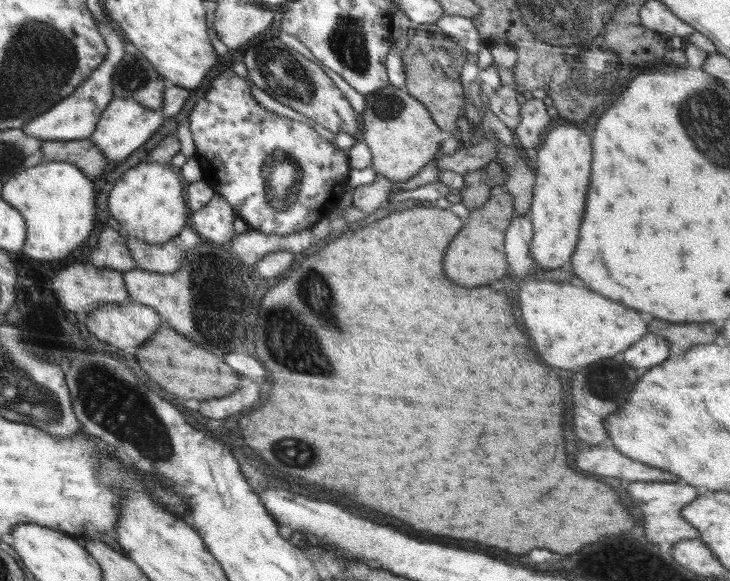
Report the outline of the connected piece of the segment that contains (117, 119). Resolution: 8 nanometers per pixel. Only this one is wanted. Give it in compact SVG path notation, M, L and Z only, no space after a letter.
M117 98L106 106L94 132L88 138L106 155L108 162L125 160L136 148L144 145L147 140L162 126L165 117L159 110L142 107L134 99Z

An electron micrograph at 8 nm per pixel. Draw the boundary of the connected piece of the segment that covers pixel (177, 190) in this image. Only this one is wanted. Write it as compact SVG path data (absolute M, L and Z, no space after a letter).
M139 163L123 174L112 188L108 196L110 216L120 223L120 234L152 244L162 244L189 225L191 212L182 196L183 188L182 178L169 164Z

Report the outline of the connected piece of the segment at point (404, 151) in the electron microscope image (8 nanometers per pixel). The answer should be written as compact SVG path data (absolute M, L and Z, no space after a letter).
M392 84L366 94L366 108L360 120L359 137L370 147L372 168L390 181L408 182L424 170L450 135L438 128L422 102L410 96L406 88L399 89Z

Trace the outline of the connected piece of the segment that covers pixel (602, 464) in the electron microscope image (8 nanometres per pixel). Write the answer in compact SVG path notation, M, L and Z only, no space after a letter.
M614 446L608 448L590 448L582 454L576 456L576 468L584 470L584 472L594 472L594 474L602 474L602 476L614 476L614 478L624 478L630 482L638 482L638 480L660 480L660 476L664 479L678 481L678 475L642 464L638 460L632 460L624 454L620 454Z

